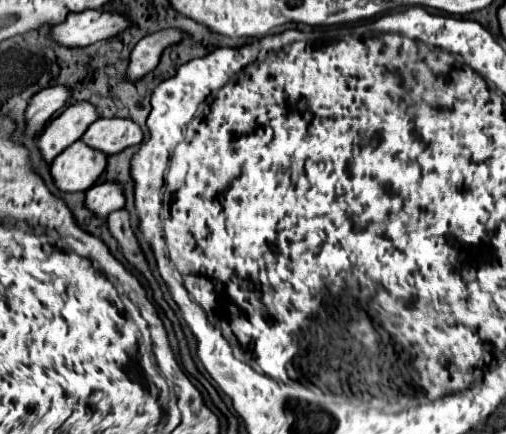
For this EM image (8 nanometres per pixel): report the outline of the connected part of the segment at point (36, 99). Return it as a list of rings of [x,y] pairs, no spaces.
[[[55,84],[51,88],[45,88],[43,92],[35,94],[29,102],[27,108],[27,134],[35,134],[49,118],[53,112],[63,108],[69,100],[69,90],[63,88],[63,84]]]

